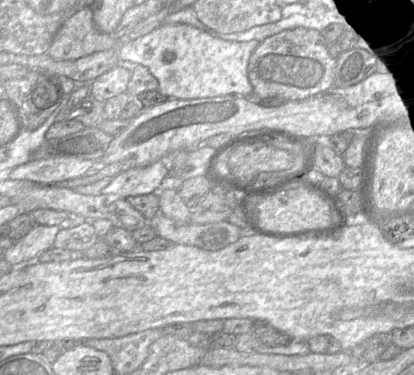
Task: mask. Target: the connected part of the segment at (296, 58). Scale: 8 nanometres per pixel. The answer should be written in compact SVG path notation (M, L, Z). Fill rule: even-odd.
M298 26L283 30L265 38L252 53L249 60L249 78L253 87L252 97L260 99L282 96L286 101L304 100L334 86L338 57L330 54L322 31Z

